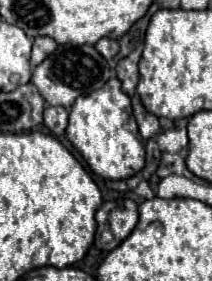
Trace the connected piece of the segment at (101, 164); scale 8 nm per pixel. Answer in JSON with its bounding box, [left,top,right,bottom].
[66,77,144,179]

